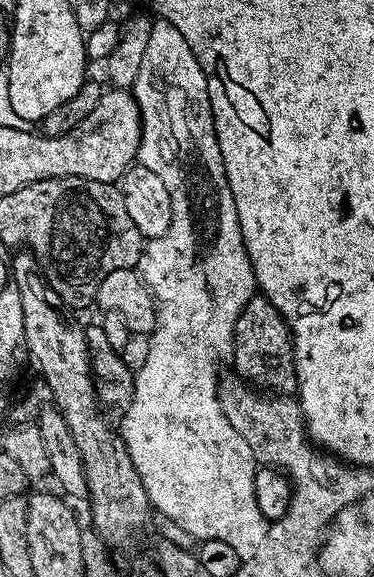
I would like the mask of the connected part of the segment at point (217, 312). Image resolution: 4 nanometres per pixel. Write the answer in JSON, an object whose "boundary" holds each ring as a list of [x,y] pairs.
{"boundary":[[[164,20],[154,21],[151,28],[151,40],[147,40],[147,52],[143,55],[143,68],[139,68],[139,76],[135,84],[131,87],[133,99],[139,104],[141,109],[141,143],[137,149],[137,162],[140,165],[151,168],[163,180],[167,187],[167,192],[171,196],[171,214],[173,223],[171,228],[162,238],[150,238],[144,243],[143,253],[139,263],[139,273],[144,282],[149,285],[149,290],[153,293],[157,304],[157,322],[153,326],[153,333],[148,335],[147,342],[149,347],[145,350],[145,363],[135,370],[133,379],[133,399],[131,404],[123,412],[125,418],[119,425],[121,439],[125,442],[127,452],[131,456],[131,464],[135,464],[135,472],[139,472],[139,480],[149,497],[150,507],[157,510],[164,519],[174,521],[183,528],[195,540],[204,540],[214,538],[223,540],[242,560],[250,558],[259,548],[263,537],[263,529],[266,527],[266,520],[263,512],[259,512],[259,504],[255,504],[255,472],[259,463],[251,452],[251,444],[235,432],[223,414],[223,408],[217,395],[219,385],[219,373],[217,374],[217,365],[221,361],[228,359],[233,352],[233,336],[237,330],[237,321],[247,304],[257,290],[257,281],[251,268],[251,260],[247,256],[247,248],[243,244],[243,236],[239,228],[239,216],[235,212],[235,200],[231,196],[231,188],[227,184],[227,172],[223,168],[223,156],[219,152],[219,144],[216,142],[217,133],[213,123],[213,109],[209,103],[209,93],[207,92],[207,80],[205,73],[200,70],[199,60],[190,54],[187,48],[187,40],[183,40],[182,34],[173,29],[171,23]]]}

